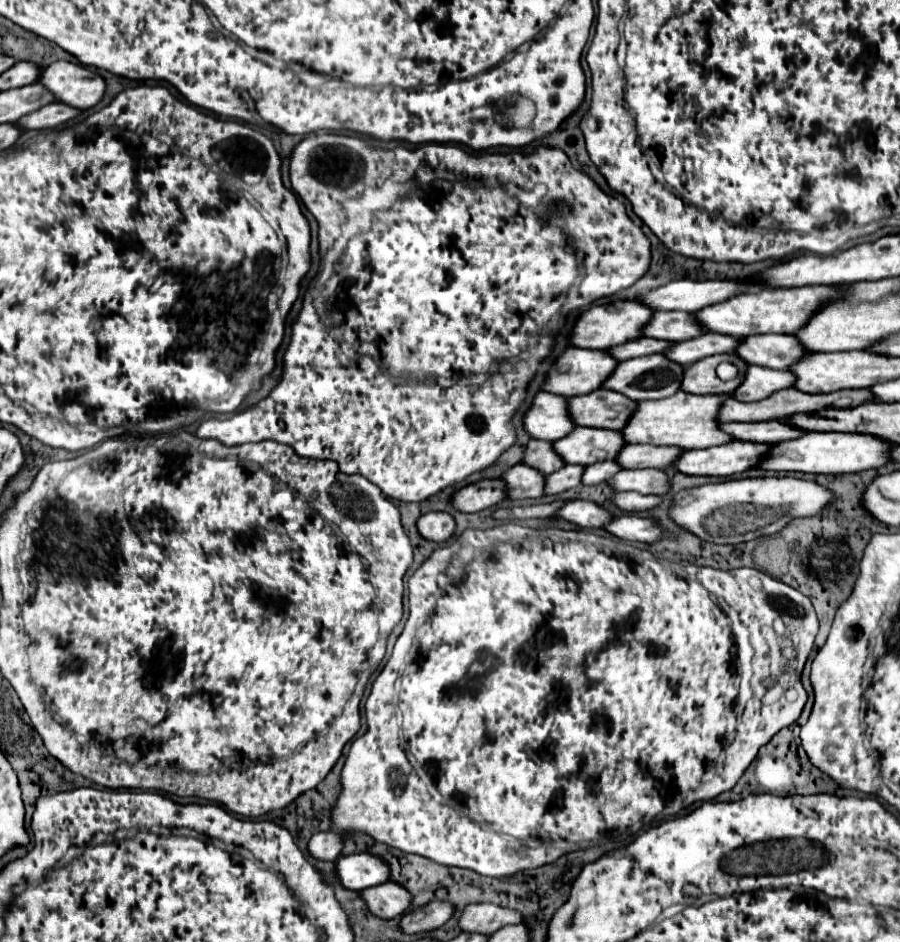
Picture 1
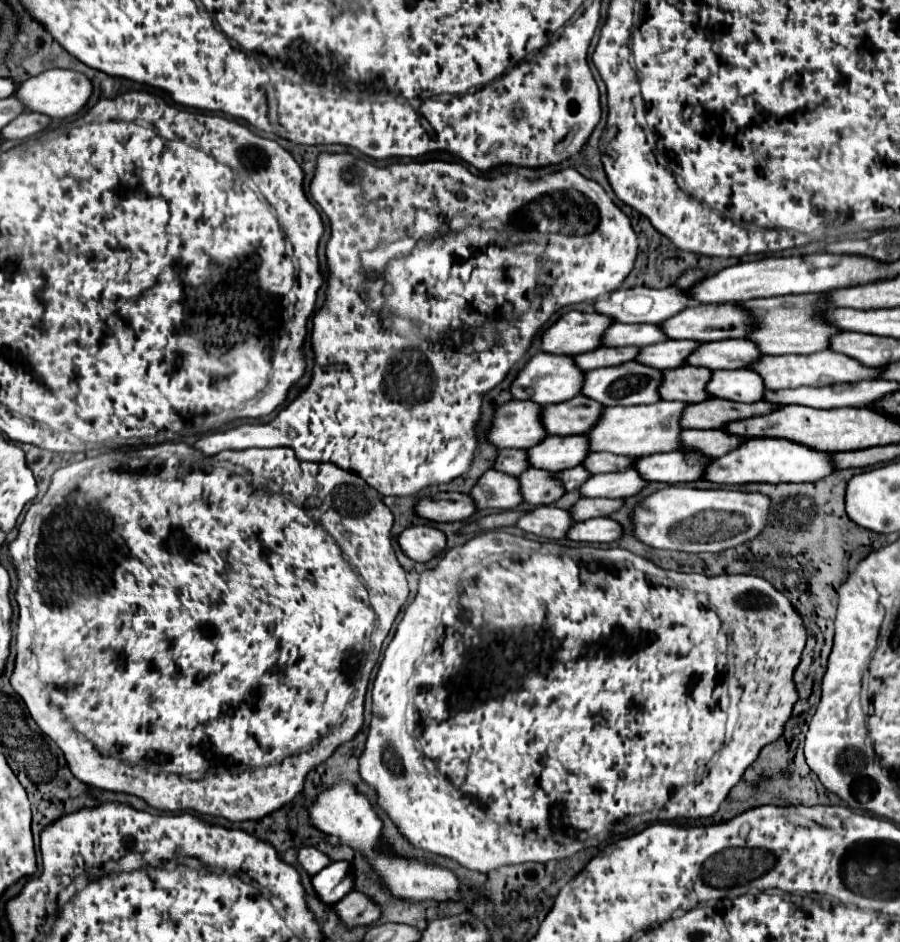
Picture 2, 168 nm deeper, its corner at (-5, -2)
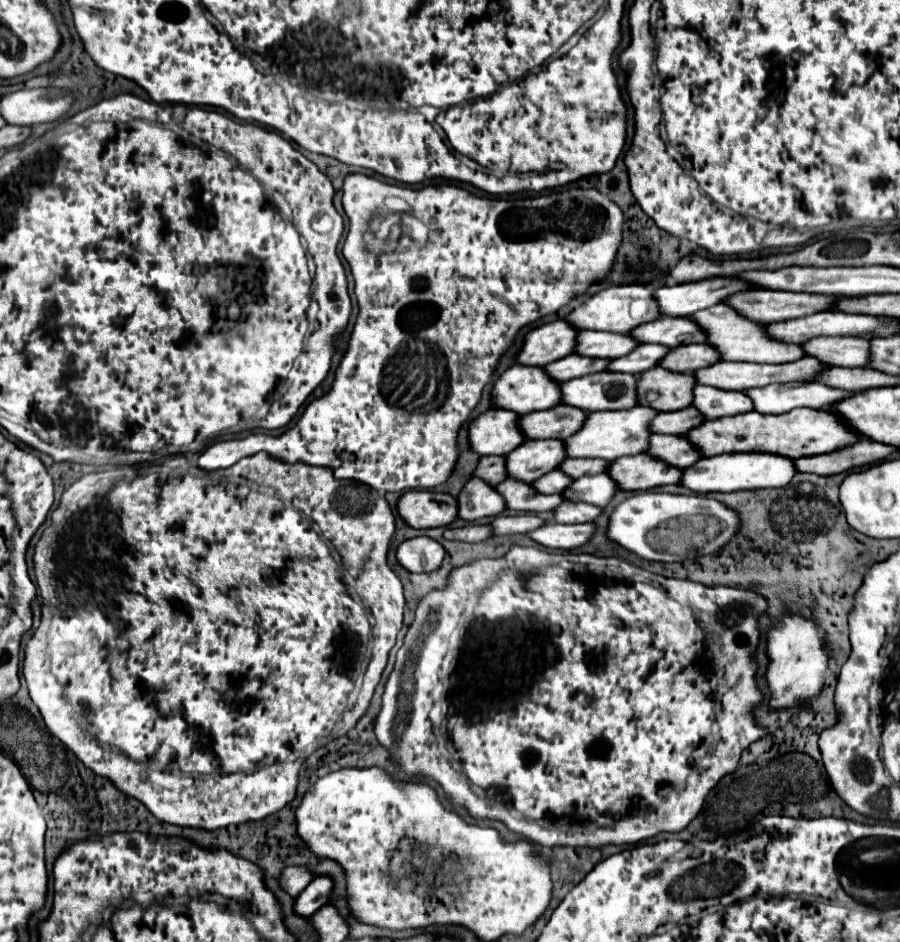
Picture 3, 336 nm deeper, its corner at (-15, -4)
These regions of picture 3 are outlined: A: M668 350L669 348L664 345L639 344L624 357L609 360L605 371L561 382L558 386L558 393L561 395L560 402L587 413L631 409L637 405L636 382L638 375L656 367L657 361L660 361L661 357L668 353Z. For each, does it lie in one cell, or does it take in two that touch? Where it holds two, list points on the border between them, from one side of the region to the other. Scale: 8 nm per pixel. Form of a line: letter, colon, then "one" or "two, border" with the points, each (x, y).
A: two, border (605, 371), (630, 372), (637, 375)

